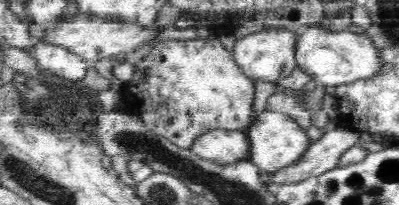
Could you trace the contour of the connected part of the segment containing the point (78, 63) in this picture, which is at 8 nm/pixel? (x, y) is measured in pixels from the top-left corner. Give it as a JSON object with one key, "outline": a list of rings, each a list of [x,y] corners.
{"outline":[[[37,44],[31,52],[41,69],[52,72],[61,81],[82,80],[90,65],[78,54],[57,46]]]}

